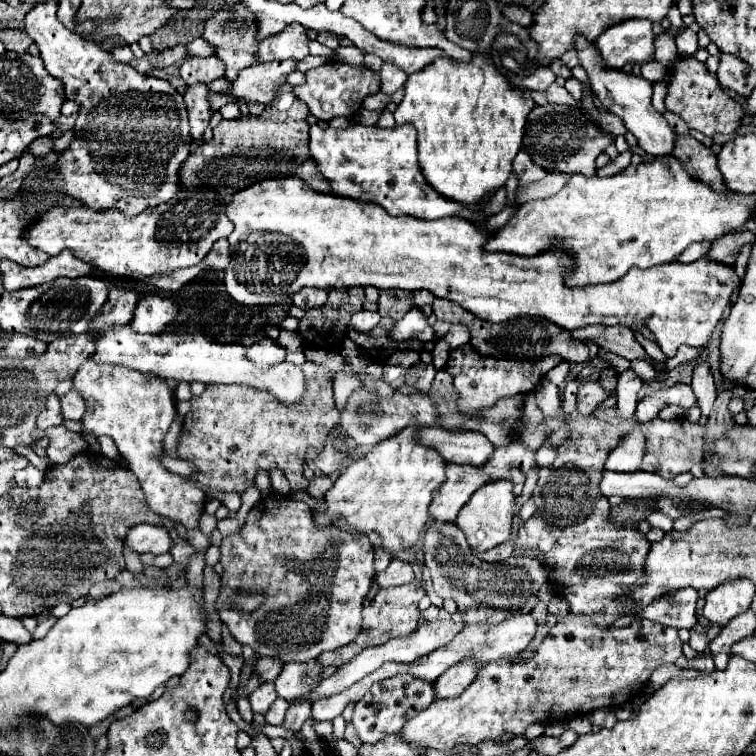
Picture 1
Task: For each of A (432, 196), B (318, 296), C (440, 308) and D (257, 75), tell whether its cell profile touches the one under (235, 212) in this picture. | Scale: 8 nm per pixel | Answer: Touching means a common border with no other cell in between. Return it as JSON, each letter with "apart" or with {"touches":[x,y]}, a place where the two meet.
{"A":{"touches":[386,210]},"B":{"touches":[309,287]},"C":{"touches":[505,320]},"D":"apart"}

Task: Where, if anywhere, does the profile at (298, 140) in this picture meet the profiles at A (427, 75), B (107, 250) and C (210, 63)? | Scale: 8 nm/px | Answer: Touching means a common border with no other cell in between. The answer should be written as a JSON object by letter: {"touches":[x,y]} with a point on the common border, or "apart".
{"A":"apart","B":{"touches":[205,187]},"C":"apart"}

